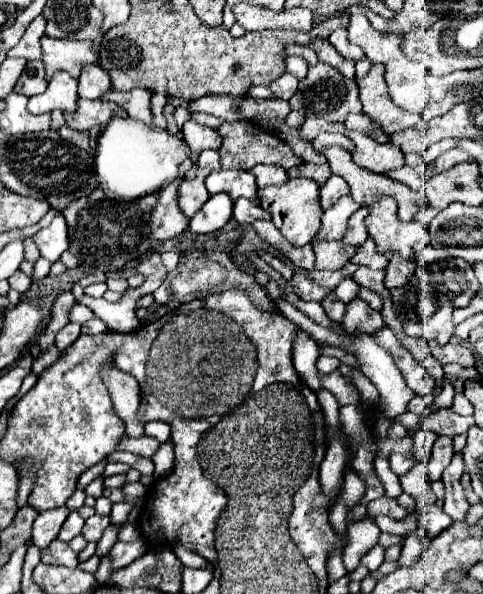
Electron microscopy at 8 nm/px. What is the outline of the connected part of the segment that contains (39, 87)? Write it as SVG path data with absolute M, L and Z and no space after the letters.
M29 61L19 81L21 81L21 93L27 97L43 93L47 89L43 61Z

